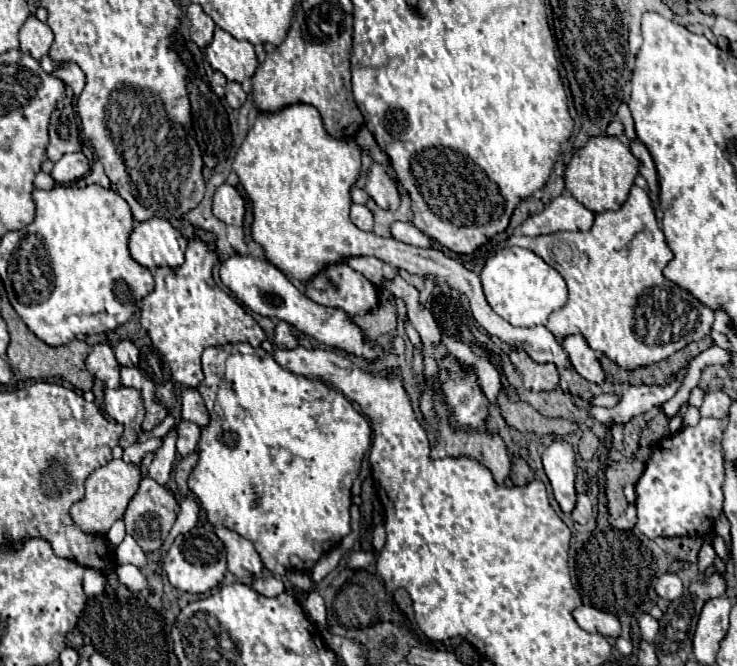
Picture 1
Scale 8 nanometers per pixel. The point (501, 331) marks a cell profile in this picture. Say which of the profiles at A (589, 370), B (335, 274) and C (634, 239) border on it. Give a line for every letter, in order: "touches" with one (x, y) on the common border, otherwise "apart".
A: touches (564, 351)
B: touches (319, 270)
C: touches (551, 332)

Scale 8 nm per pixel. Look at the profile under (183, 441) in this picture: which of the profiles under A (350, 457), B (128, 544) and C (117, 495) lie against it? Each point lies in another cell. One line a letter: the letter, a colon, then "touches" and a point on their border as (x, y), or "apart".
A: touches (198, 439)
B: apart
C: apart

